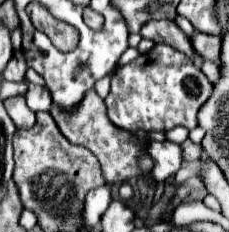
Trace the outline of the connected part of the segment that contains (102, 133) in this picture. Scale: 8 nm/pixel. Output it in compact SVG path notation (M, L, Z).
M88 89L86 95L82 97L82 101L72 109L62 109L60 105L54 103L52 113L54 113L54 121L58 123L62 135L70 143L82 145L96 155L96 159L100 161L100 169L102 169L106 183L122 183L130 177L146 175L138 169L138 155L146 153L146 145L136 145L134 135L130 131L124 131L124 129L118 129L112 125L112 121L106 117L106 105L96 95L94 89Z

